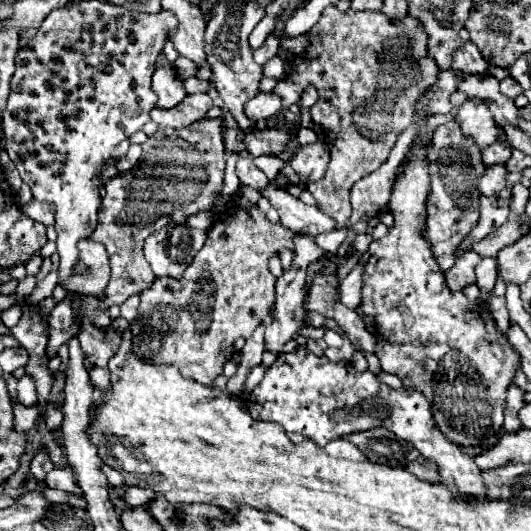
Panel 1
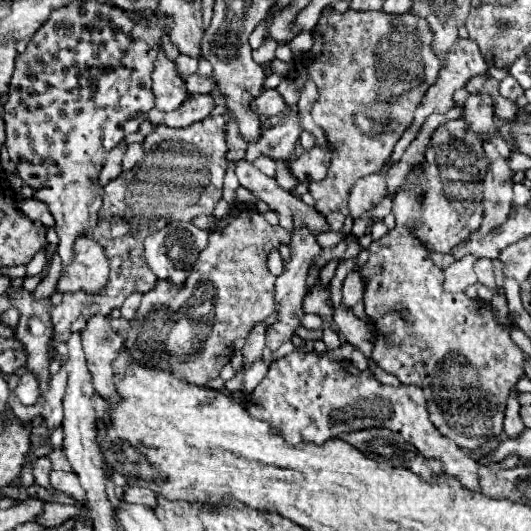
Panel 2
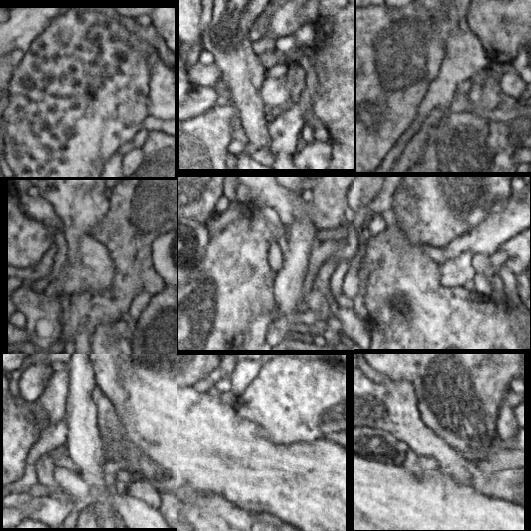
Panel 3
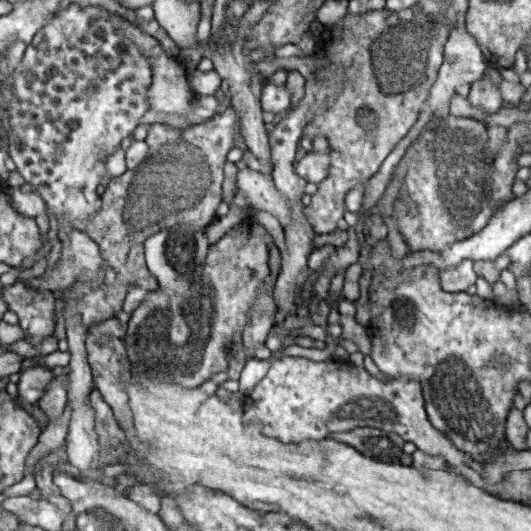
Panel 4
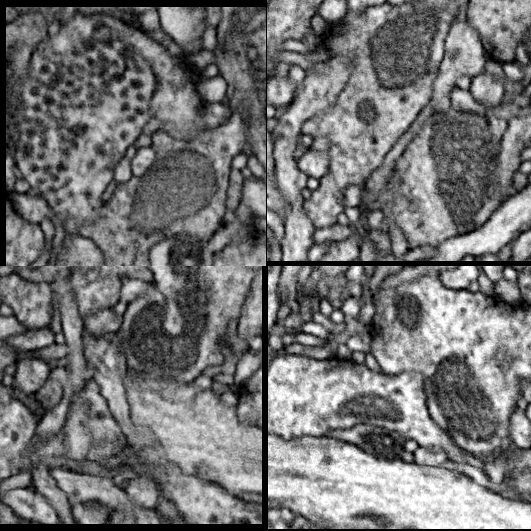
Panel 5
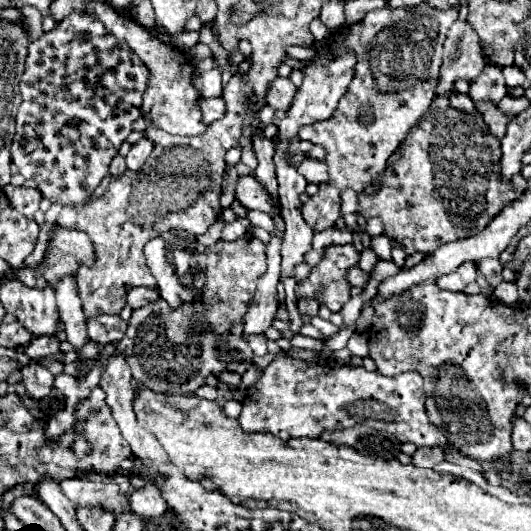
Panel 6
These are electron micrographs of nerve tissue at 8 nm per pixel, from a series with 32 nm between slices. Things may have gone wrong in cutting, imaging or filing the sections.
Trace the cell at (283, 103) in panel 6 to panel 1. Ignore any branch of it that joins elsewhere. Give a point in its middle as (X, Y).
(261, 108)

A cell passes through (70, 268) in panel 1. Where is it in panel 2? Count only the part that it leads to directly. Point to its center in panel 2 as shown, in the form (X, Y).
(85, 83)

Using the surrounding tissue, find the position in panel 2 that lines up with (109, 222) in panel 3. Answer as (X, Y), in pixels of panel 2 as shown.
(102, 220)

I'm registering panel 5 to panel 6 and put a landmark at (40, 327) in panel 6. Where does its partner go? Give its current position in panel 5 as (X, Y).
(36, 319)

